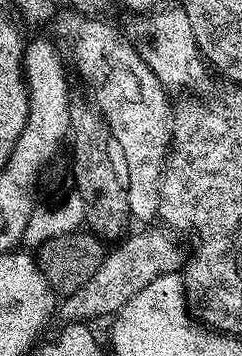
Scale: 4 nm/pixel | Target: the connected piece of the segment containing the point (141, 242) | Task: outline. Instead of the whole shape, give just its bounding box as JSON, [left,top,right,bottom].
[56,227,184,323]

